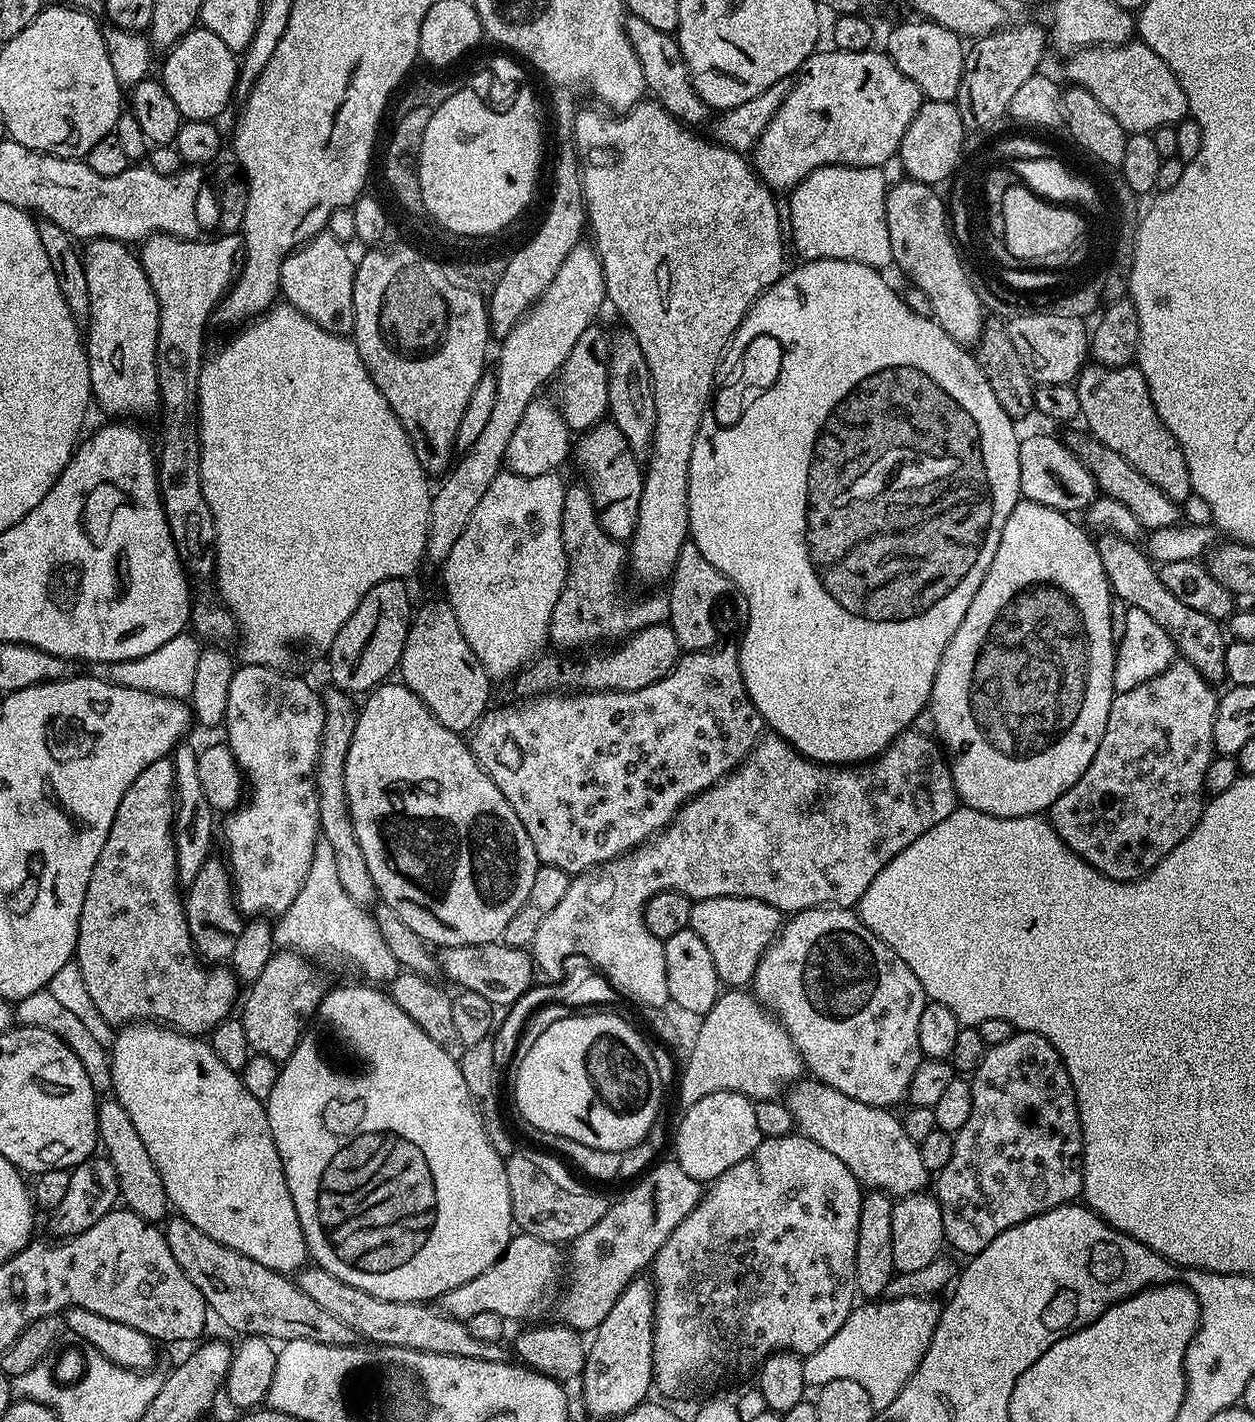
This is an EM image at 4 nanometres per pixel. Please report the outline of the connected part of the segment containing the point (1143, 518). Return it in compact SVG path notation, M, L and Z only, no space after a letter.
M1091 434L1083 435L1067 437L1066 443L1086 466L1086 470L1090 470L1097 489L1103 495L1114 498L1114 502L1122 502L1122 506L1128 507L1133 512L1134 518L1138 518L1141 529L1165 528L1178 523L1182 512L1177 501L1162 494L1162 490L1158 490L1158 486L1154 486L1154 482L1142 478L1142 474L1138 474L1138 470L1134 470L1134 466L1130 466L1130 462L1126 462L1126 458L1122 458L1122 454L1114 454L1114 450L1110 450L1110 446L1101 444Z

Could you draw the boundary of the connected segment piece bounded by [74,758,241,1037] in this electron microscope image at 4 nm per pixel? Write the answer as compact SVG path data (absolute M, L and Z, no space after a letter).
M171 759L150 762L150 766L134 778L122 802L118 802L114 822L107 825L104 832L102 854L98 854L98 862L94 862L94 870L86 886L74 961L82 972L87 993L97 1006L98 1014L102 1014L110 1025L159 1022L185 1036L203 1037L233 1015L232 1007L235 1004L237 1007L241 985L231 967L205 966L192 946L182 888L176 878L175 783Z

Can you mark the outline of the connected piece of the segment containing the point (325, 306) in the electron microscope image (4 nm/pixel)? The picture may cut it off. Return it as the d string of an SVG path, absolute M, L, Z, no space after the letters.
M327 234L315 236L282 262L280 291L287 303L294 305L327 332L351 333L354 326L354 256L347 252L345 241Z

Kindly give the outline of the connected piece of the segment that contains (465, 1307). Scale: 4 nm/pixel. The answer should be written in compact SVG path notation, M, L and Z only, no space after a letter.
M523 1234L513 1235L512 1241L506 1246L500 1260L494 1262L478 1278L450 1290L440 1297L438 1304L451 1316L467 1321L474 1314L483 1314L491 1310L494 1314L512 1322L527 1312L532 1312L544 1300L544 1295L556 1284L560 1276L560 1256L557 1245Z

